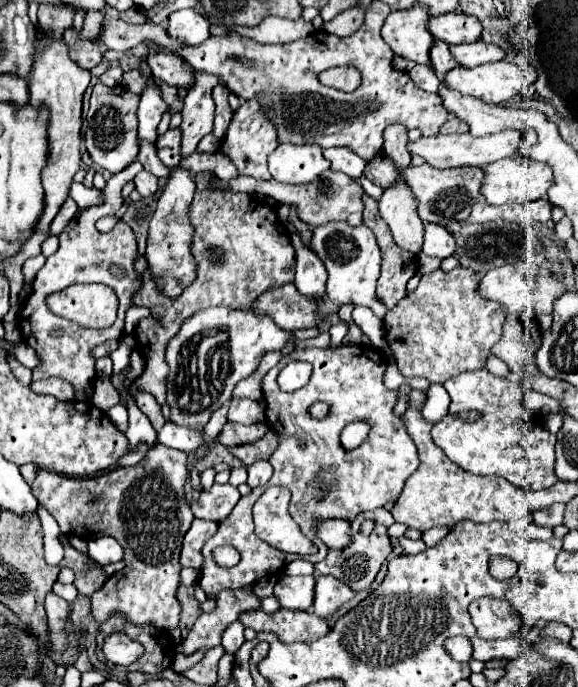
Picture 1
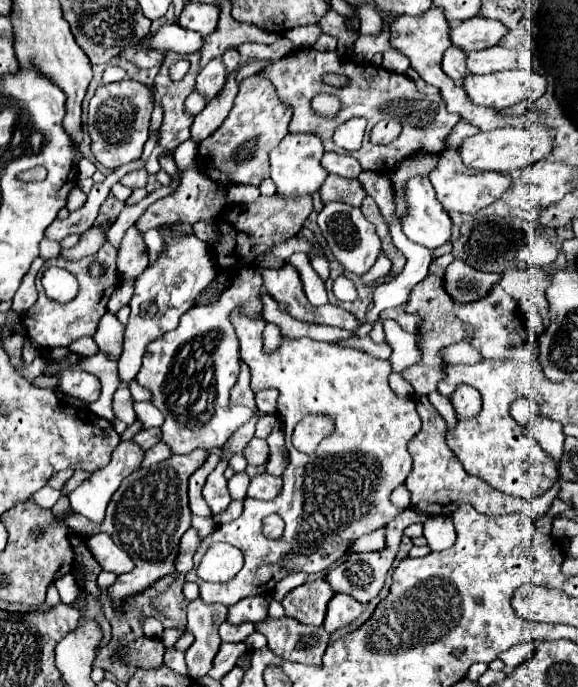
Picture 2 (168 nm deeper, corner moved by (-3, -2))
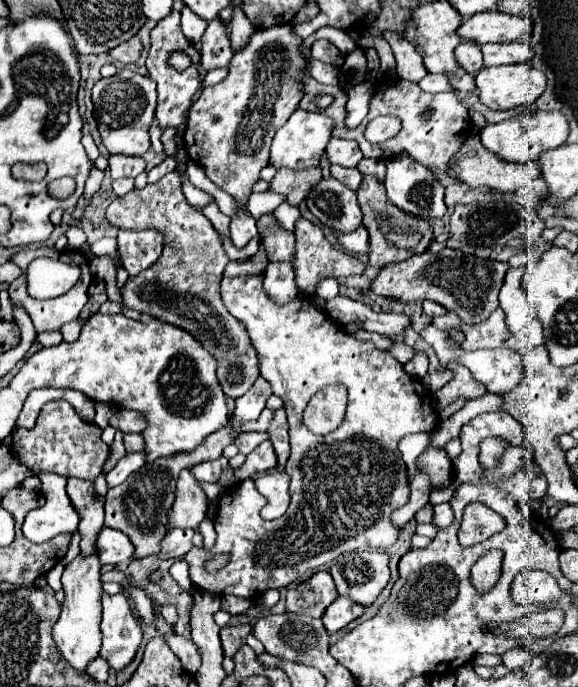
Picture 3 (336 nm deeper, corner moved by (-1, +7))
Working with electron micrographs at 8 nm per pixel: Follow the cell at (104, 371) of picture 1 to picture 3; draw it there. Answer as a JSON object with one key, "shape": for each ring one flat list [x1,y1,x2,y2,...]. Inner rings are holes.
{"shape":[[46,331,40,333,36,339,42,347,51,347,62,342,63,337,60,331]]}

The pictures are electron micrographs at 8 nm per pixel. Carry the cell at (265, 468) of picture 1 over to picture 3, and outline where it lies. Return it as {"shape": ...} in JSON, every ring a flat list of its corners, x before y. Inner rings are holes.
{"shape":[[276,469,276,471,264,473,254,483,256,483,258,491,268,501,260,511,262,519,278,519,278,517,282,517,286,513,286,509,288,509,288,503,290,503,290,493,288,493,290,477,288,477,288,473,284,473,282,469]]}

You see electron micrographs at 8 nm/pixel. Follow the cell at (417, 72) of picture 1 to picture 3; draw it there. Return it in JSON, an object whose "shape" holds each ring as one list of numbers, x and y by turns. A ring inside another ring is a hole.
{"shape":[[426,75,418,85,420,85,420,89,422,89,422,91,428,91,428,93,454,91,454,87,446,81,446,77,444,77,444,75]]}

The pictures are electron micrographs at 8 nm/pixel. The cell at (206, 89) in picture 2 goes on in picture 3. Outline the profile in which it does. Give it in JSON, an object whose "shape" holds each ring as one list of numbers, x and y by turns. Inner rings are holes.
{"shape":[[216,17,214,21,208,23,208,29,202,35,202,65,204,69,226,67,232,55,234,51,232,51,228,27,220,17]]}

